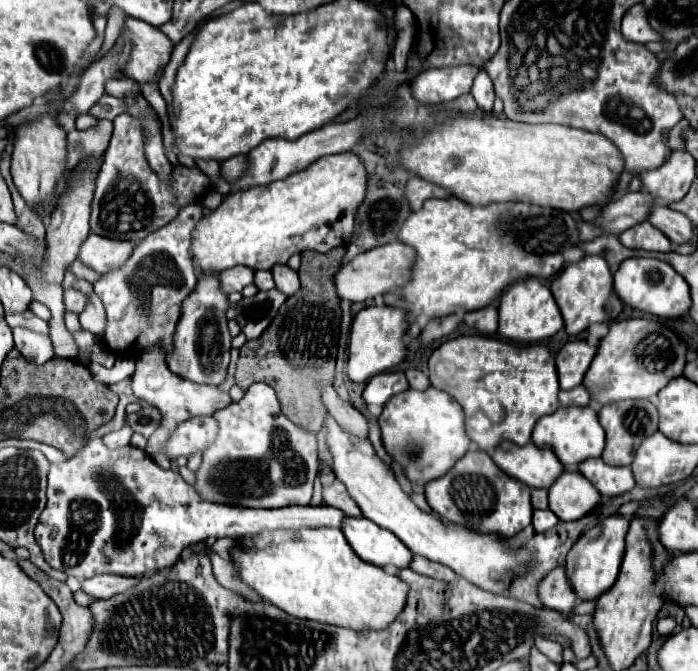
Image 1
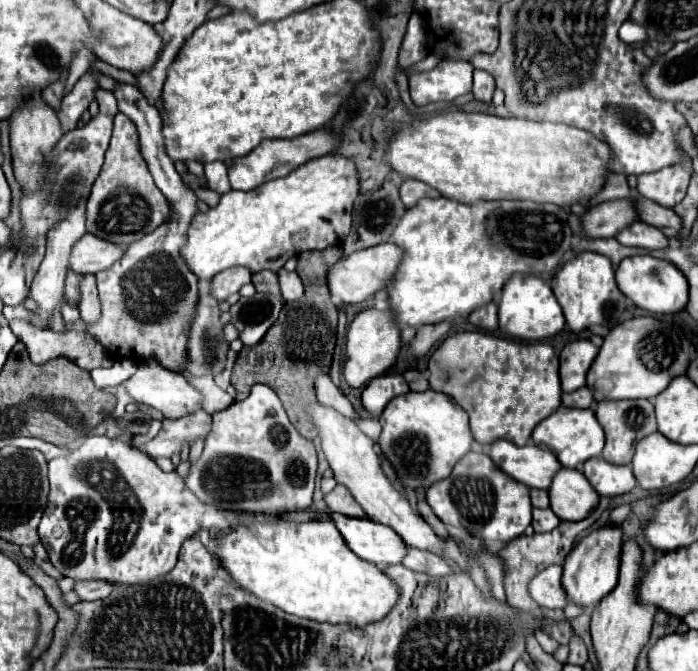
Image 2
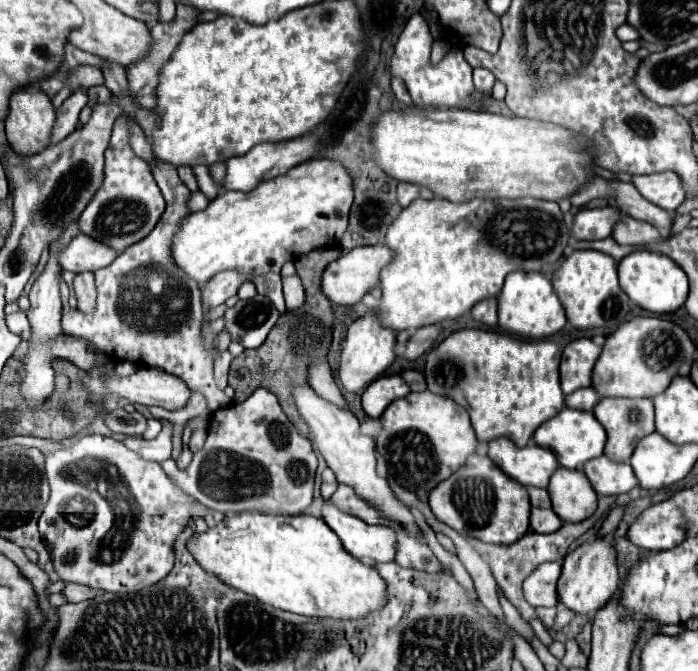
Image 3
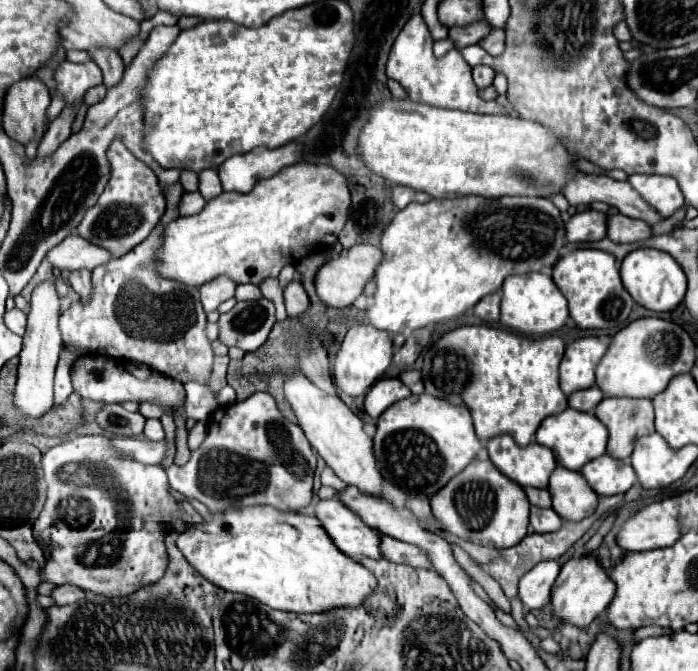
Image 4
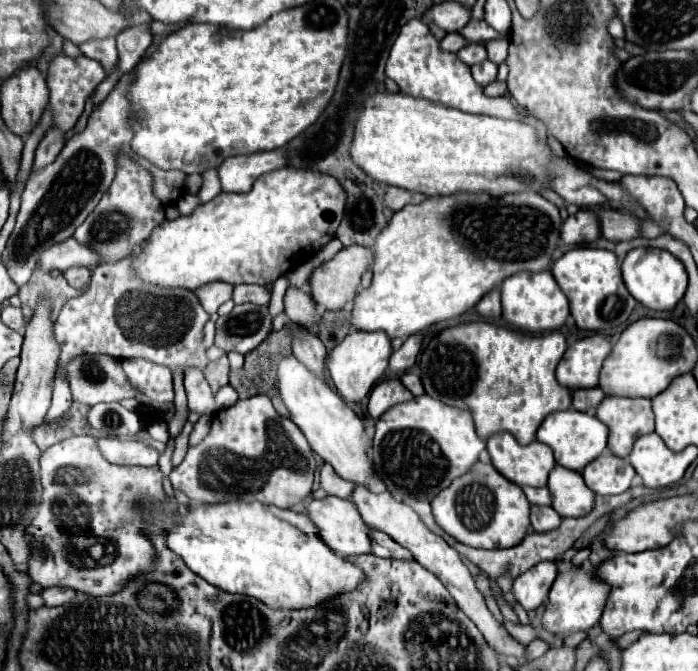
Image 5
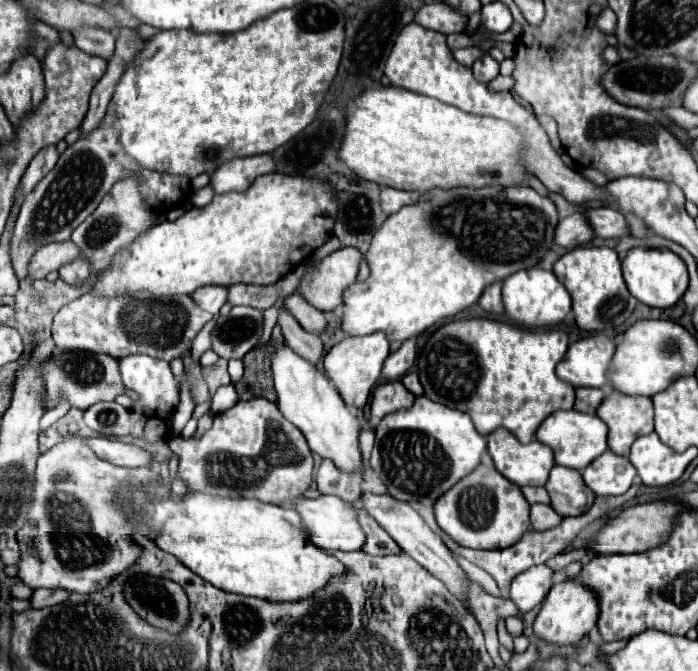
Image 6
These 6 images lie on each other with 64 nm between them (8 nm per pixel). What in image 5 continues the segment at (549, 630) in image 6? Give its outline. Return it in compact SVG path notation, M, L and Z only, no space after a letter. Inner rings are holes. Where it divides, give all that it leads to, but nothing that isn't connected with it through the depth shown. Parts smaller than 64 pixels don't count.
M570 566L566 572L560 572L552 584L550 596L548 596L548 604L544 610L544 618L542 618L542 626L558 636L564 636L564 632L568 630L590 630L594 624L598 624L604 604L608 600L608 584L604 580L600 580L600 576L596 576L596 570L584 568L584 566Z

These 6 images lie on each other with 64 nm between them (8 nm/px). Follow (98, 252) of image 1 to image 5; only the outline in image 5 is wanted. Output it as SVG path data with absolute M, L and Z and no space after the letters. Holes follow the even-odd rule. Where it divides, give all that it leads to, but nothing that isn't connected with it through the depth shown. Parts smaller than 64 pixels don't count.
M68 238L64 242L58 242L52 248L44 250L38 266L44 272L52 272L52 270L64 272L64 270L74 268L74 266L94 268L98 264L100 264L98 252L90 250L86 244L80 244L76 238Z

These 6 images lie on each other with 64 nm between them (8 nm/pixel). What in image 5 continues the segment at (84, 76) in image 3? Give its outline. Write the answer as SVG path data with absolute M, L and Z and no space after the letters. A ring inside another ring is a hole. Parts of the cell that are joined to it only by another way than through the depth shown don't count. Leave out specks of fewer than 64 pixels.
M60 54L56 56L52 62L50 62L50 70L48 70L48 88L50 88L50 104L48 108L54 110L54 124L56 128L60 128L62 132L68 132L70 128L74 128L74 124L78 122L82 110L84 110L84 102L86 98L92 94L92 90L106 78L106 72L104 68L92 60L92 58L68 58L66 54Z

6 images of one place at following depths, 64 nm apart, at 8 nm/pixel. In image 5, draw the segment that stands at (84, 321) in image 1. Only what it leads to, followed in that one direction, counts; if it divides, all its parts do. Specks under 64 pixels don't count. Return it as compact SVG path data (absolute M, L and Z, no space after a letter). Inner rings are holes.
M70 268L64 272L68 284L76 290L86 290L88 282L90 282L90 270L88 268Z

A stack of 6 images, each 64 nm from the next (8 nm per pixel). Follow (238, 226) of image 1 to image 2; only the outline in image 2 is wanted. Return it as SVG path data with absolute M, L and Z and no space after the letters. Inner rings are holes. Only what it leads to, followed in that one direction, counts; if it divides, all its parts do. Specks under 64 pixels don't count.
M340 154L314 158L288 176L262 184L256 190L230 190L228 194L222 194L218 206L194 216L188 228L188 244L182 248L182 256L188 268L192 268L200 280L212 280L218 272L232 266L244 266L252 274L264 268L278 272L288 258L300 254L302 250L326 250L334 244L342 244L352 228L352 208L358 192L358 170L352 160Z

